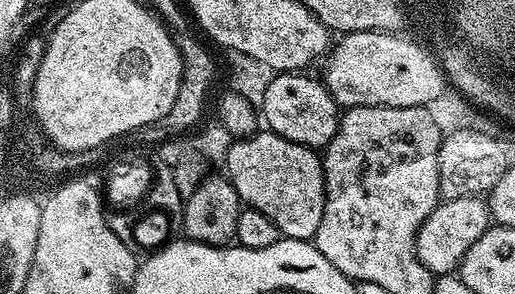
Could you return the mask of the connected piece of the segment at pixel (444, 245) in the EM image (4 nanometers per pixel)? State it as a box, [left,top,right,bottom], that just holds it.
[415,196,492,275]

